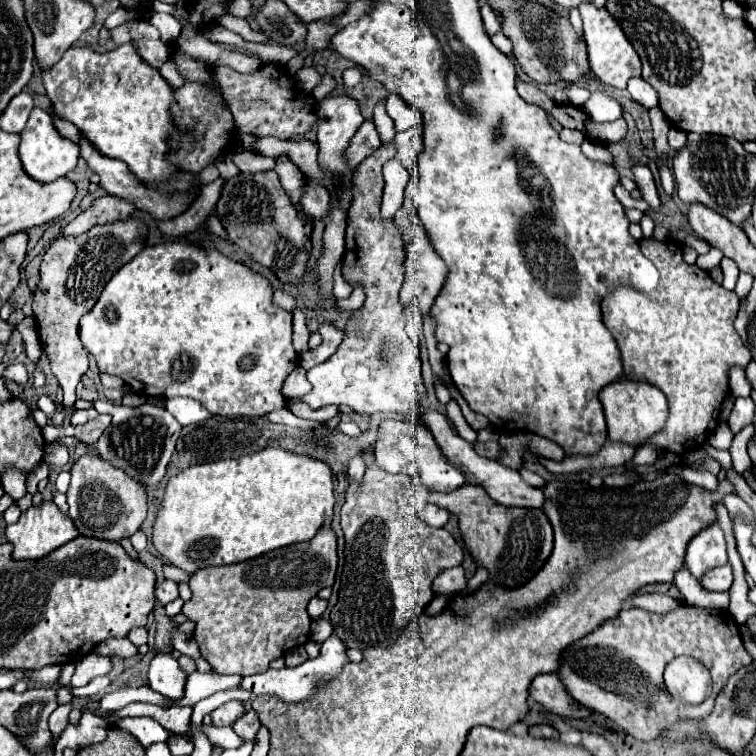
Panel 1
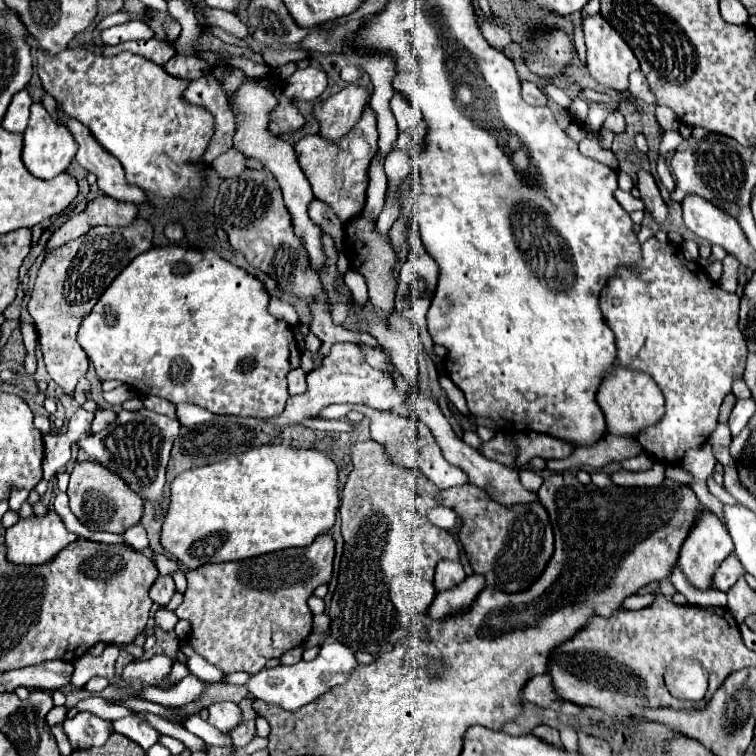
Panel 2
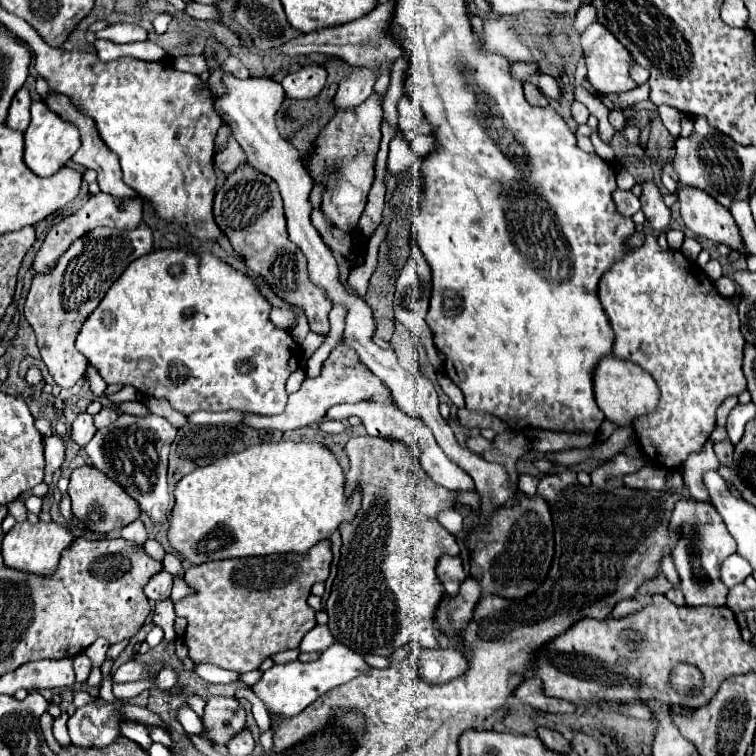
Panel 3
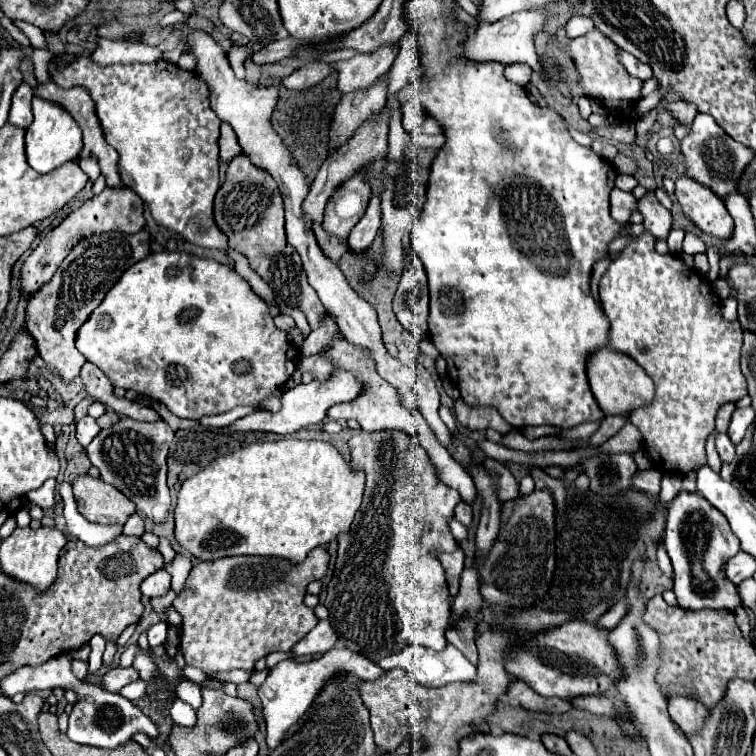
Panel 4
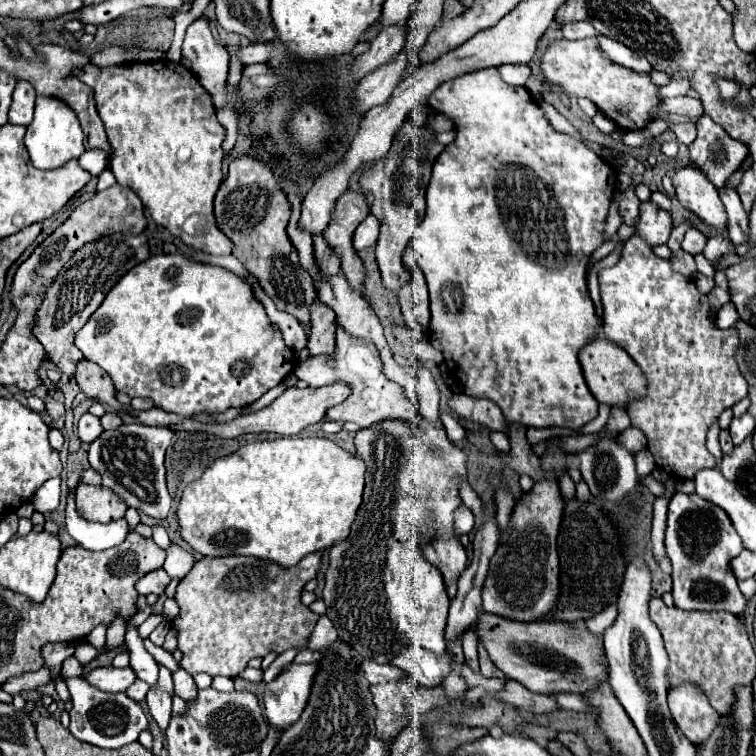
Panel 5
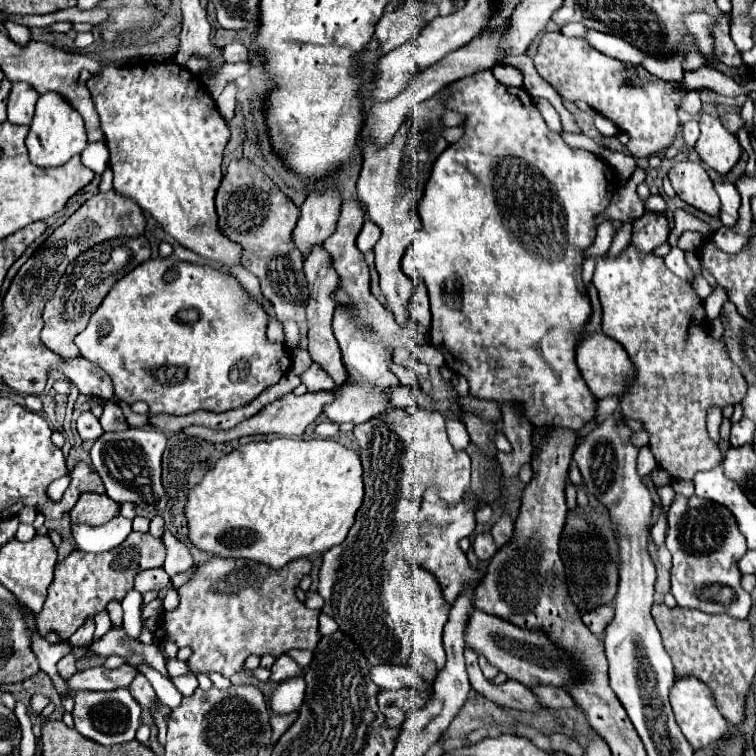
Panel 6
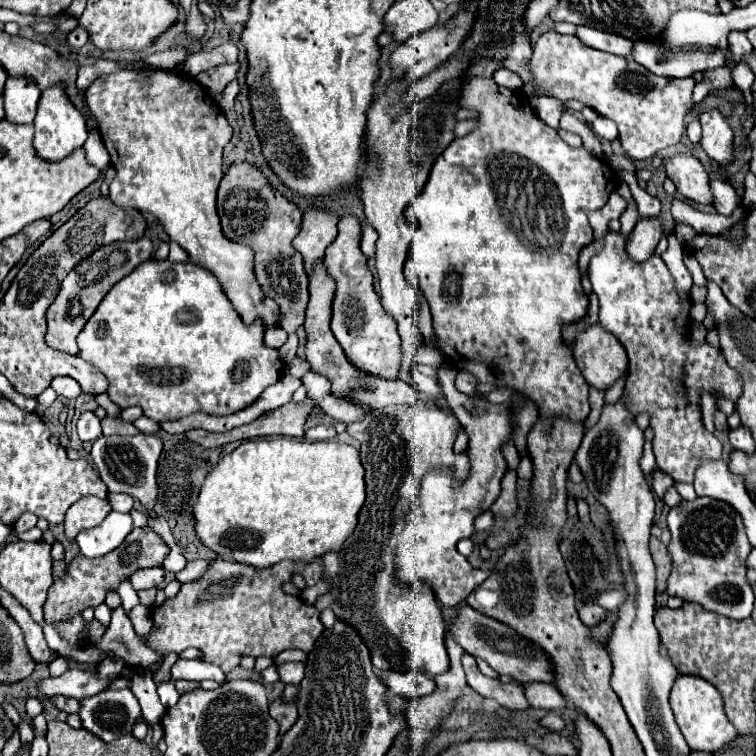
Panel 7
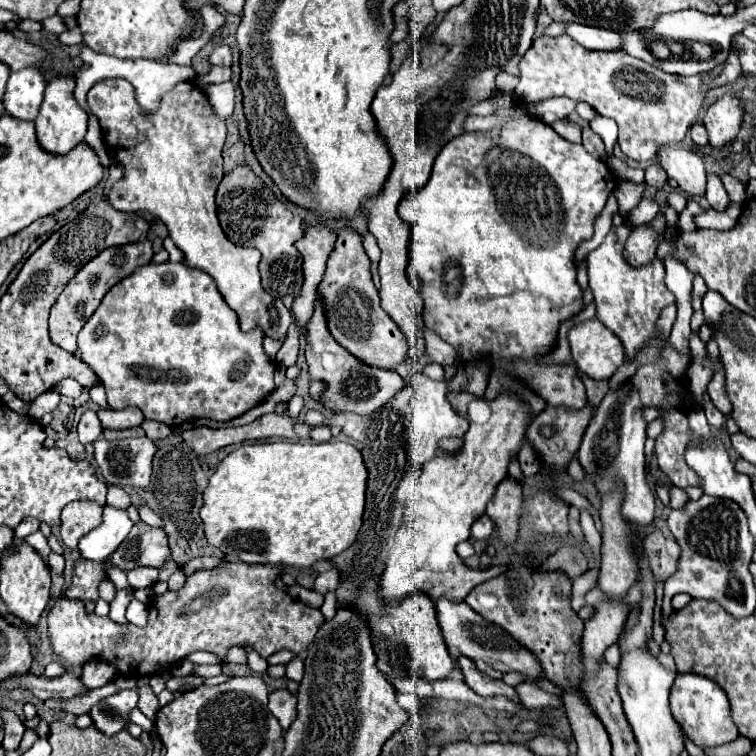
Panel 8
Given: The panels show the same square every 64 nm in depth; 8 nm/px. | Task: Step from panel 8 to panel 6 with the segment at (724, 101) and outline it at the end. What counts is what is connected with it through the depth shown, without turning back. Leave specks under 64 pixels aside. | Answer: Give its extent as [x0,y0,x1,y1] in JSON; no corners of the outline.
[696,116,742,174]

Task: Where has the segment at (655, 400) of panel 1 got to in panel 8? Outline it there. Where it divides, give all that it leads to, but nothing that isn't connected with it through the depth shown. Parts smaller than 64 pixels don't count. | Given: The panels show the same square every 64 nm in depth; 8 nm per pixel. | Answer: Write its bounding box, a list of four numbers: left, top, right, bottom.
[568,318,624,378]

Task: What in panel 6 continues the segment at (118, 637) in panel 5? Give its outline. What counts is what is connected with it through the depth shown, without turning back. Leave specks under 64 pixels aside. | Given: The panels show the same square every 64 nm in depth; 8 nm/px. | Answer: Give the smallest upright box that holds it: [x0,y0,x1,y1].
[108,600,123,627]

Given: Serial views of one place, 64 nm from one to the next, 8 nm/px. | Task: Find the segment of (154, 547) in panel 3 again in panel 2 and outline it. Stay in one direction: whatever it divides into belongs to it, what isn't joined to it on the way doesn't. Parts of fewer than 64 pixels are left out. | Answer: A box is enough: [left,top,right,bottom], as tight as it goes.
[152,550,178,574]

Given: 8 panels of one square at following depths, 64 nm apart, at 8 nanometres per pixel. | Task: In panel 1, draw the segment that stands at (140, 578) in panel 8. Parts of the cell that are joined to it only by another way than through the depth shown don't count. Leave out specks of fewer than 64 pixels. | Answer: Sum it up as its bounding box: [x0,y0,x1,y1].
[156,580,178,606]

